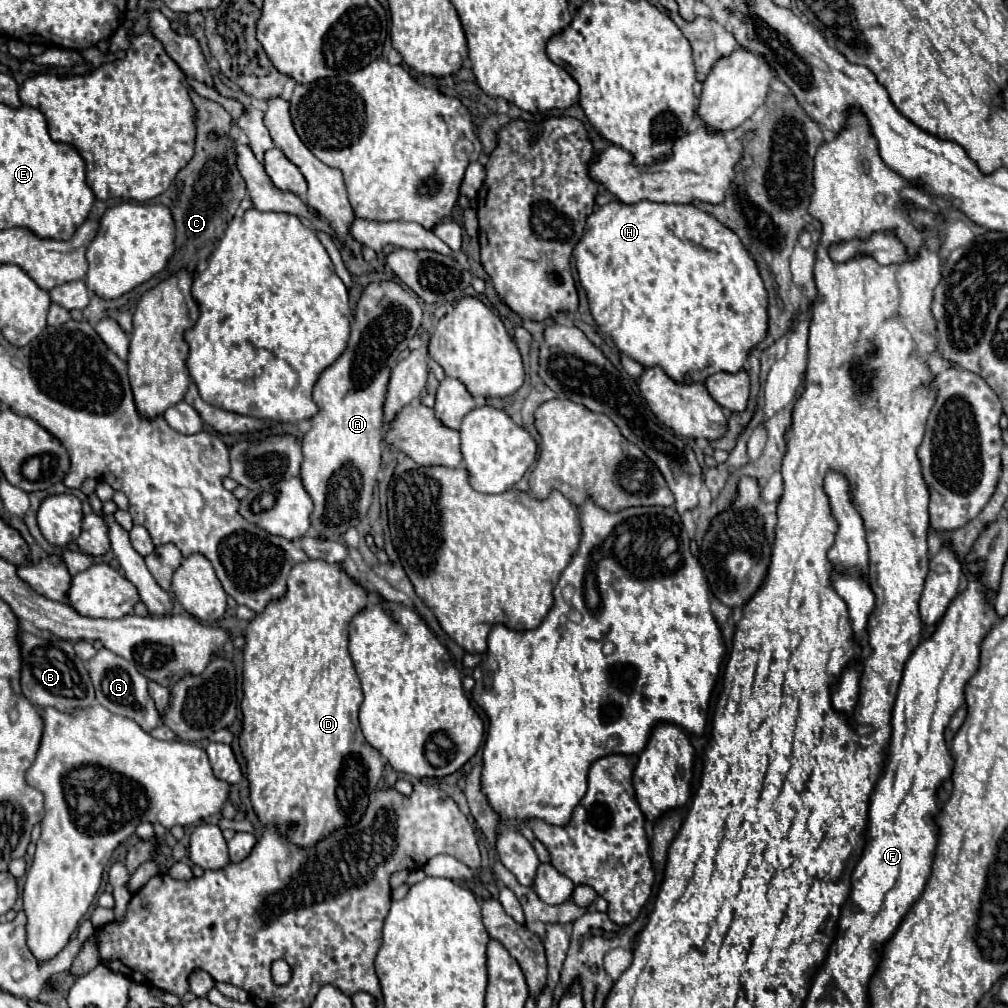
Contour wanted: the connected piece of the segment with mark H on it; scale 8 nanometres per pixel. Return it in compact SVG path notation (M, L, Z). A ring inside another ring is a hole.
M614 199L586 217L584 235L578 241L578 245L574 247L574 259L576 259L580 283L588 295L588 303L590 303L590 311L592 311L594 321L598 325L612 327L610 335L622 353L626 353L634 361L642 363L644 367L652 367L652 365L662 367L666 371L666 375L678 383L694 381L696 369L704 367L706 363L712 363L712 367L710 367L712 371L726 371L726 373L740 371L746 357L748 357L748 351L766 337L768 295L766 295L766 289L764 289L764 283L762 283L762 277L758 273L754 259L750 257L750 253L746 253L746 247L742 245L742 241L738 239L738 235L732 229L722 225L710 213L698 209L694 203L690 203L690 205L662 205L662 203L652 203L652 201L638 201L634 205L622 205L622 201Z

